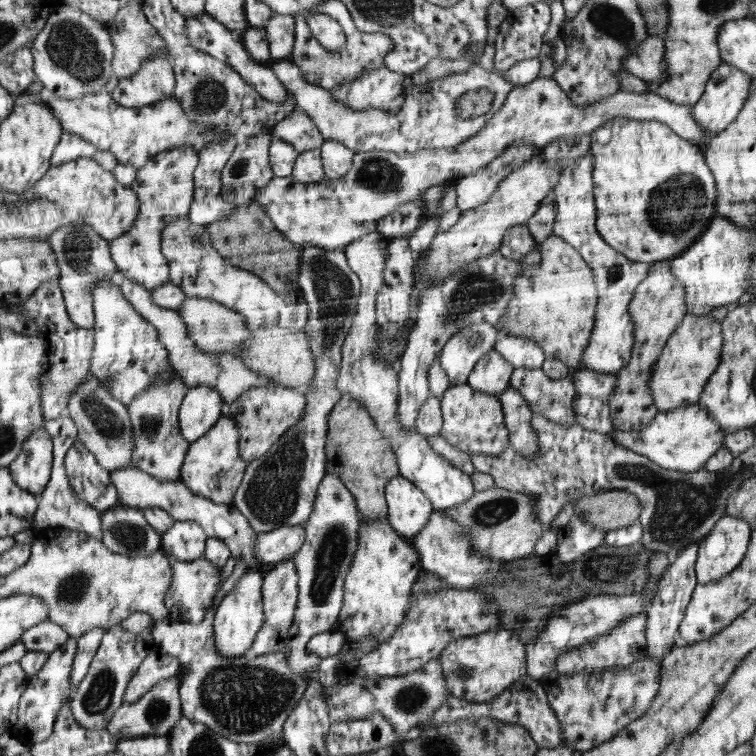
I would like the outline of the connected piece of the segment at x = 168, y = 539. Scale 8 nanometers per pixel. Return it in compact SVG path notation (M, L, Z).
M175 521L162 535L162 550L179 561L190 562L204 557L204 545L209 535L194 521Z

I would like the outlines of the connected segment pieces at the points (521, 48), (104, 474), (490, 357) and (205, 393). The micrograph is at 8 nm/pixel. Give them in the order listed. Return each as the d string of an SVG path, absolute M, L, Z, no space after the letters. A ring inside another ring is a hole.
M536 2L510 12L500 23L503 32L495 40L495 68L505 71L520 61L538 57L548 26L550 4L547 2Z
M84 444L68 449L64 466L73 491L91 507L105 511L119 505L111 473L101 467Z
M492 350L475 366L467 383L476 390L500 396L511 386L512 364L496 350Z
M196 385L188 388L179 410L179 428L189 444L205 437L220 418L222 400L216 387Z

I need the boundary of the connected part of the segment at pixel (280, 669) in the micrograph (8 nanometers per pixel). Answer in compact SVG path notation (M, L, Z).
M214 604L206 611L198 624L180 620L157 620L149 629L153 640L159 645L160 651L171 654L178 659L179 695L182 701L181 716L194 722L201 722L216 735L224 735L236 743L248 743L255 746L260 742L283 745L283 730L286 720L294 712L295 706L302 701L303 694L310 688L312 679L317 679L319 666L313 666L305 672L295 672L287 664L287 646L276 652L254 656L249 650L237 657L225 657L215 647L215 613Z

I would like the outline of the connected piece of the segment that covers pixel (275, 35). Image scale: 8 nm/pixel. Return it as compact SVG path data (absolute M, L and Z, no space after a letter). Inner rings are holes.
M274 14L266 23L271 61L290 59L295 41L295 18L290 15Z

